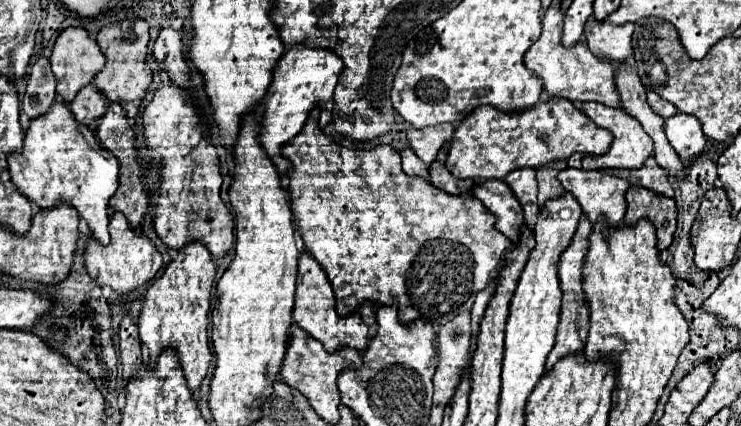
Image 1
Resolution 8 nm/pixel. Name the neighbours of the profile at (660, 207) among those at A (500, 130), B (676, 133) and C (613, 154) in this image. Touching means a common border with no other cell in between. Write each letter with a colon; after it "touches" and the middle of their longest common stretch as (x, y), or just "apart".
A: apart
B: apart
C: apart

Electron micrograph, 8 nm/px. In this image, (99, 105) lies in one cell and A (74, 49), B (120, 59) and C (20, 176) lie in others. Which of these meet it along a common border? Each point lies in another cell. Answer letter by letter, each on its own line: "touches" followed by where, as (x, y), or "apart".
A: touches (80, 90)
B: touches (100, 92)
C: touches (75, 117)

